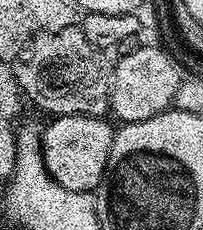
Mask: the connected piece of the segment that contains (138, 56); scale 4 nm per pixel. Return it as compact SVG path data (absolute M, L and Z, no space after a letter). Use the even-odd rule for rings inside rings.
M140 44L132 54L119 57L111 74L111 107L120 122L144 121L172 108L175 96L185 80L185 72L166 48Z

